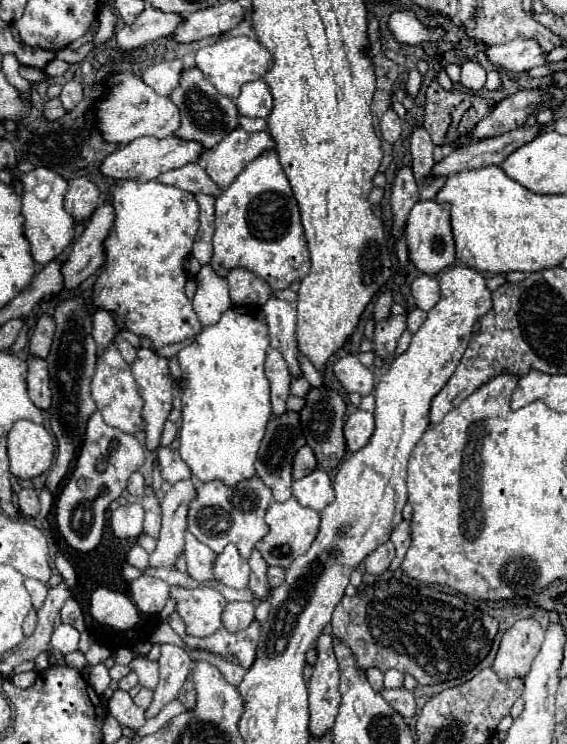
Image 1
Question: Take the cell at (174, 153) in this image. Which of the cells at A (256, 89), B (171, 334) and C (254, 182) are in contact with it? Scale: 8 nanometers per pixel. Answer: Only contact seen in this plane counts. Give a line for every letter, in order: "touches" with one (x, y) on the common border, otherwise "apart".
A: apart
B: touches (136, 180)
C: apart

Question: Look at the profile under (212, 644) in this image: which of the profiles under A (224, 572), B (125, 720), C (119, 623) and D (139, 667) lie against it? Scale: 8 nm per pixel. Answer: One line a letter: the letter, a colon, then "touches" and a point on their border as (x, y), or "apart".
A: apart
B: apart
C: apart
D: apart

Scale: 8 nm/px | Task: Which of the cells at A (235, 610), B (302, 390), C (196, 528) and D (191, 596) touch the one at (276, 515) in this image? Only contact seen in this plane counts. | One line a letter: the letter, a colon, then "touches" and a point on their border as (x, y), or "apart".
A: apart
B: apart
C: touches (265, 524)
D: apart

